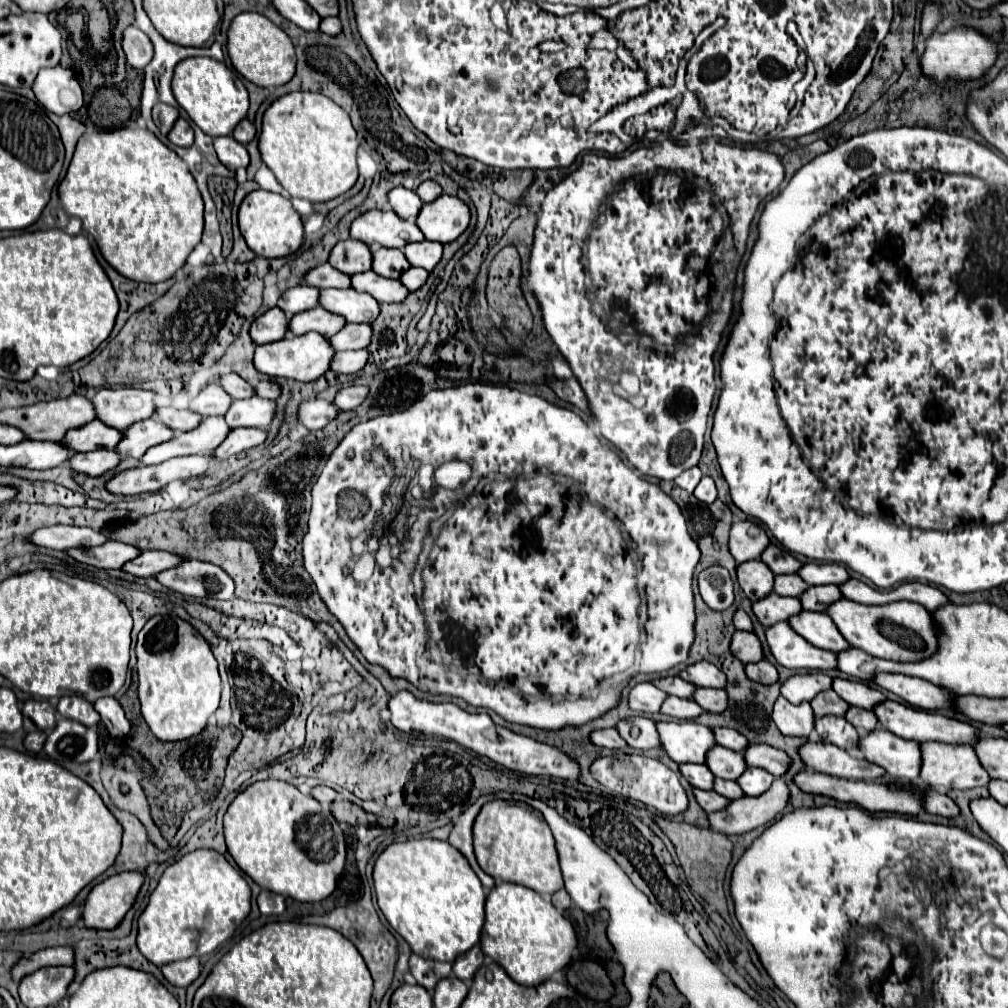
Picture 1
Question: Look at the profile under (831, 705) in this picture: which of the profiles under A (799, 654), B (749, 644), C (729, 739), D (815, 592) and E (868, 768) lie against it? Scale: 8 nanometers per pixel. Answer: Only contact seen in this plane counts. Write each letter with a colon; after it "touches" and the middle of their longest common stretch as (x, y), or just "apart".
A: apart
B: apart
C: apart
D: apart
E: apart

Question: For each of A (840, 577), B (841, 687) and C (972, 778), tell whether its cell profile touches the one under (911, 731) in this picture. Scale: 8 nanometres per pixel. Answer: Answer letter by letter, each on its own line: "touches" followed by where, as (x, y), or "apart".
A: apart
B: touches (878, 703)
C: touches (947, 742)

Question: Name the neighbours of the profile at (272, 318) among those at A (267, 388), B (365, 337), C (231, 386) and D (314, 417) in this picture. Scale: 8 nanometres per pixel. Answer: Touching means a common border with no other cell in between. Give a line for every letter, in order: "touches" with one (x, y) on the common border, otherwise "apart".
A: apart
B: apart
C: apart
D: apart

